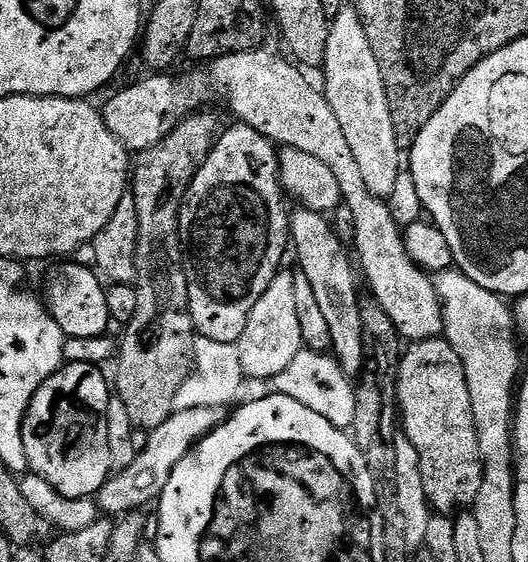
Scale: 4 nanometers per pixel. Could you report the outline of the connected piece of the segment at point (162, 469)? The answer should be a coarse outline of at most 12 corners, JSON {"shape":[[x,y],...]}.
{"shape":[[174,411],[97,494],[104,516],[154,504],[192,447],[221,422]]}

